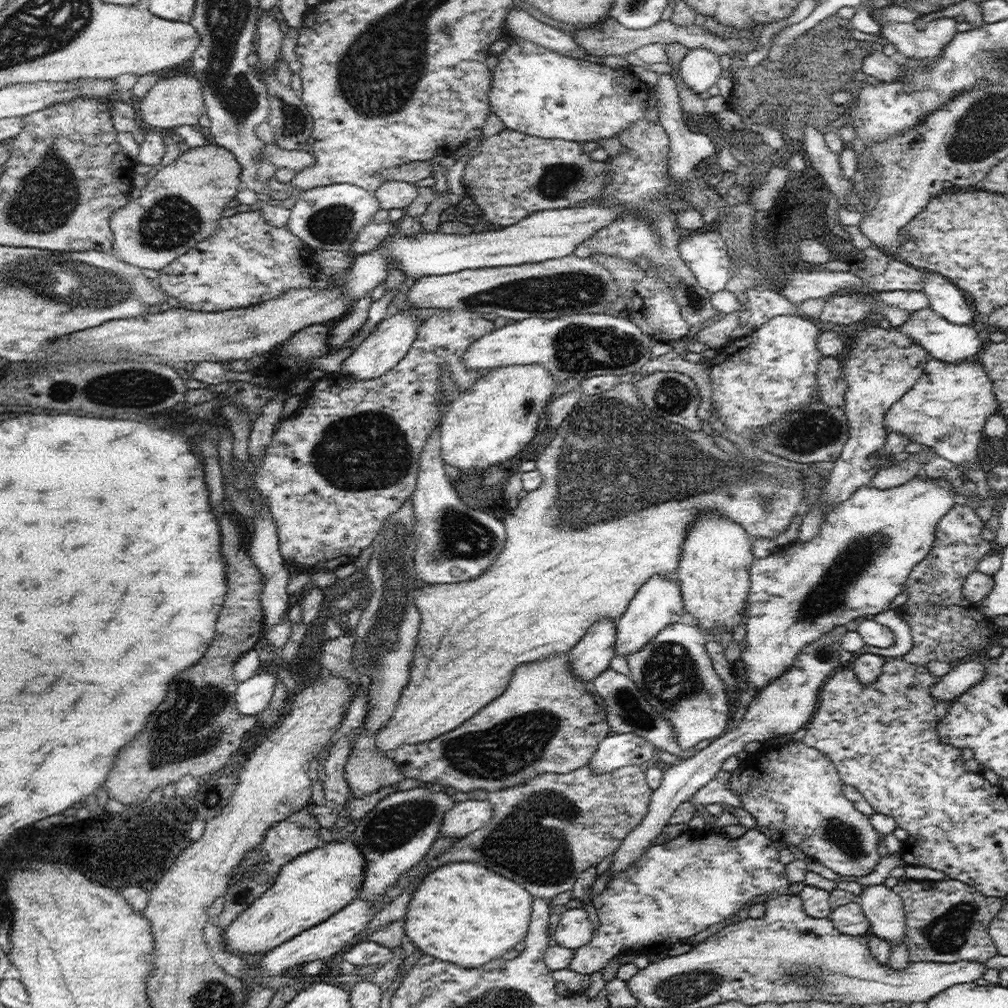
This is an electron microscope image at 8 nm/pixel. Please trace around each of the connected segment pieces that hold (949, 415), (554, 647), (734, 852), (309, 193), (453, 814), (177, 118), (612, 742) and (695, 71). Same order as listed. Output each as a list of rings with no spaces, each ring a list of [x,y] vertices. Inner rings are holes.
[[[932,359],[925,364],[924,372],[910,390],[898,402],[895,402],[885,414],[885,427],[888,432],[905,434],[911,442],[925,444],[935,449],[940,457],[952,462],[957,467],[966,467],[966,480],[973,481],[977,486],[979,506],[974,511],[982,522],[987,522],[993,516],[993,508],[987,504],[988,498],[993,497],[992,489],[988,485],[986,469],[976,464],[978,448],[984,438],[984,428],[989,416],[999,413],[999,404],[993,393],[993,382],[988,378],[983,366],[979,362],[956,363],[942,362]]]
[[[635,379],[626,383],[619,382],[614,388],[602,394],[592,396],[583,394],[574,406],[574,410],[559,424],[557,434],[552,442],[548,444],[548,447],[535,462],[537,470],[542,474],[542,483],[536,491],[528,493],[526,498],[519,500],[519,505],[506,516],[504,524],[507,539],[499,557],[482,575],[471,581],[433,584],[423,587],[417,593],[415,604],[421,614],[421,621],[417,643],[413,650],[412,666],[410,666],[410,680],[400,694],[396,714],[382,726],[382,730],[375,738],[375,744],[377,744],[379,751],[390,758],[394,758],[395,748],[403,744],[430,741],[440,734],[454,730],[456,726],[460,726],[468,718],[472,718],[478,710],[482,710],[486,704],[498,698],[508,688],[516,667],[527,662],[540,661],[550,655],[568,653],[573,646],[576,646],[577,642],[580,642],[580,639],[595,622],[605,618],[620,619],[638,590],[654,574],[663,577],[674,576],[679,565],[685,538],[690,530],[688,526],[696,520],[698,512],[706,512],[706,510],[724,512],[732,522],[740,524],[746,534],[754,540],[757,538],[775,539],[788,529],[796,514],[802,512],[804,500],[808,500],[804,497],[806,484],[808,484],[808,477],[804,475],[804,470],[786,470],[782,466],[764,463],[760,460],[748,460],[743,458],[741,453],[730,455],[722,451],[705,429],[692,432],[689,428],[677,422],[670,422],[650,410],[640,400],[635,387]]]
[[[753,828],[748,829],[741,837],[736,839],[731,838],[728,833],[717,832],[714,830],[706,831],[705,829],[692,829],[684,831],[678,837],[663,844],[654,844],[652,845],[638,860],[634,861],[634,864],[631,864],[628,868],[625,868],[622,872],[619,872],[614,878],[610,879],[606,883],[606,888],[600,895],[592,898],[593,905],[597,910],[597,915],[599,916],[600,926],[595,930],[595,935],[592,936],[589,944],[586,944],[585,947],[578,948],[574,951],[574,958],[570,961],[568,965],[568,970],[576,974],[592,975],[593,973],[599,972],[607,966],[607,964],[614,957],[621,956],[623,953],[628,952],[633,955],[641,954],[653,954],[658,952],[660,948],[669,947],[678,944],[687,942],[687,940],[694,936],[702,930],[706,930],[708,926],[712,924],[718,924],[726,918],[731,918],[738,910],[744,906],[747,902],[756,902],[764,903],[768,899],[780,895],[794,895],[798,894],[798,887],[794,886],[792,882],[788,880],[785,864],[780,862],[779,859],[779,849],[781,848],[779,842],[768,838],[767,834],[760,832],[760,829]]]
[[[336,183],[328,186],[303,191],[290,209],[287,227],[294,236],[305,242],[315,251],[336,251],[351,254],[353,242],[358,238],[361,230],[371,221],[371,218],[381,209],[380,201],[376,198],[375,191],[369,191],[361,186],[348,183]]]
[[[488,799],[455,803],[444,815],[440,836],[460,839],[488,824],[492,817],[493,804]]]
[[[189,70],[170,78],[163,77],[144,97],[136,100],[136,111],[138,121],[144,122],[147,129],[173,129],[182,124],[194,127],[200,117],[206,115],[202,85]]]
[[[611,734],[602,740],[588,765],[595,773],[612,772],[628,765],[652,765],[658,758],[655,746],[636,734]]]
[[[704,48],[688,50],[680,65],[683,81],[698,94],[714,86],[723,71],[720,55]]]

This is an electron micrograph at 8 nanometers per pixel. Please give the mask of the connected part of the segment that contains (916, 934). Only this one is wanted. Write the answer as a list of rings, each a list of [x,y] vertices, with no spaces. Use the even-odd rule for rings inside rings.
[[[904,877],[892,889],[903,900],[910,963],[962,960],[986,963],[998,955],[989,926],[1003,906],[1001,897],[986,896],[976,887],[950,878],[927,881]]]

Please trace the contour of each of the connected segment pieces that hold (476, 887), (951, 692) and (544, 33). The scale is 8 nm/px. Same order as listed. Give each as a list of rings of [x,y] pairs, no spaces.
[[[456,862],[440,866],[430,872],[420,886],[415,888],[405,916],[406,941],[411,941],[424,955],[440,961],[452,962],[462,968],[478,969],[480,966],[501,958],[517,944],[525,940],[531,921],[533,896],[520,884],[476,864]]]
[[[979,657],[969,658],[964,663],[954,667],[932,686],[931,695],[941,701],[952,701],[961,694],[982,682],[985,677],[985,666]]]
[[[516,6],[514,10],[508,12],[505,25],[518,39],[536,43],[550,51],[574,59],[582,59],[586,56],[586,51],[576,43],[572,34],[558,27],[548,26]]]

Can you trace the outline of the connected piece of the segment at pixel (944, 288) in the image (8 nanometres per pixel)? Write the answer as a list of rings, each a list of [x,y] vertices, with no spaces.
[[[925,270],[923,287],[929,300],[929,307],[942,318],[954,324],[969,324],[976,312],[957,285],[943,274]]]

